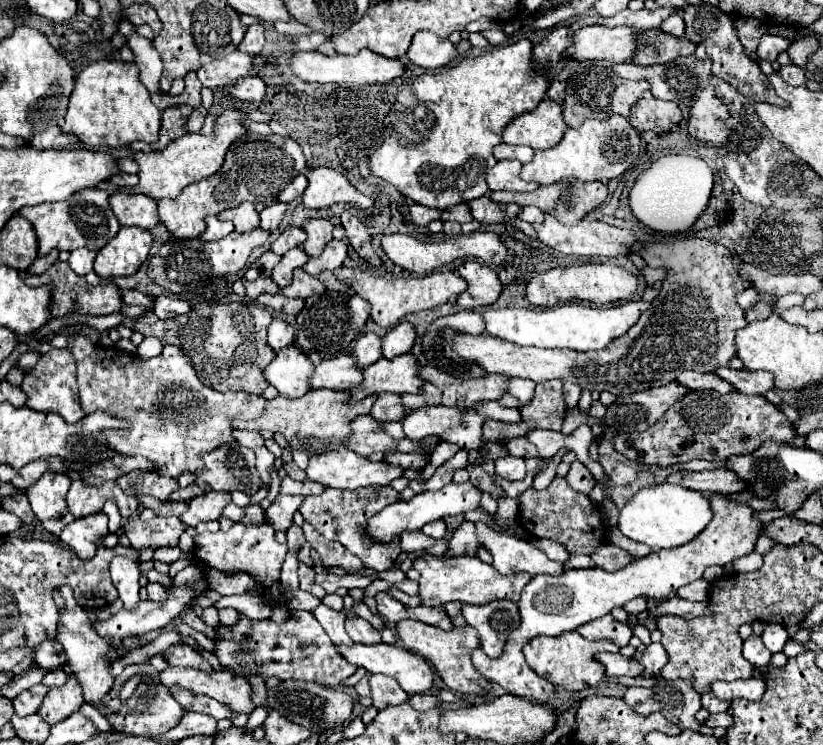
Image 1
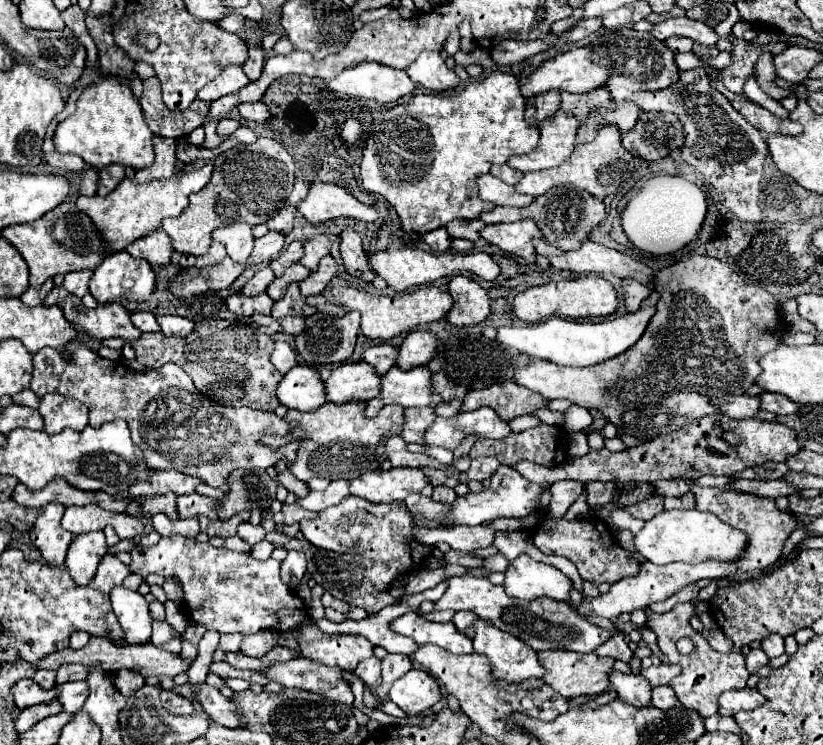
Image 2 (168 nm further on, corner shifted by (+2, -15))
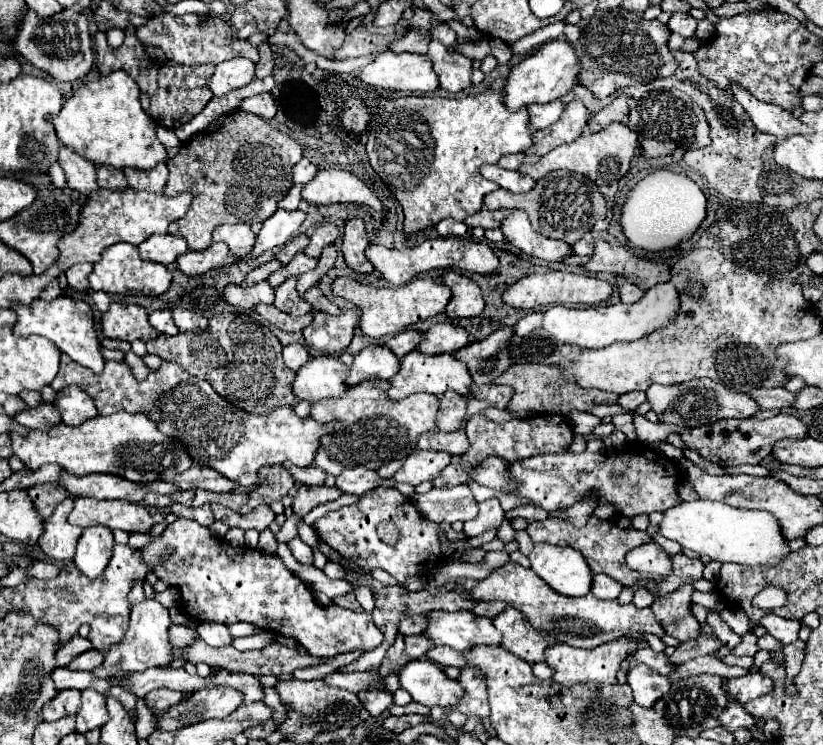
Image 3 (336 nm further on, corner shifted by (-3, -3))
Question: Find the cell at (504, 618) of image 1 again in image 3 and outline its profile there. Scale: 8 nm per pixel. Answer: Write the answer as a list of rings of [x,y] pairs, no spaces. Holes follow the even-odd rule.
[[[514,608],[502,610],[492,618],[492,624],[502,632],[502,646],[526,660],[540,680],[548,680],[552,676],[552,670],[544,662],[544,650],[554,644],[552,636],[548,638],[538,634]]]

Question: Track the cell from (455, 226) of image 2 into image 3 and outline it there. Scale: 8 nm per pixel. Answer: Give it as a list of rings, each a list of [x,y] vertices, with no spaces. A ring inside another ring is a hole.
[[[488,208],[478,210],[476,214],[470,214],[468,218],[464,218],[464,224],[470,228],[500,228],[500,222],[504,216],[508,216],[510,210],[500,210],[500,212],[490,212]]]

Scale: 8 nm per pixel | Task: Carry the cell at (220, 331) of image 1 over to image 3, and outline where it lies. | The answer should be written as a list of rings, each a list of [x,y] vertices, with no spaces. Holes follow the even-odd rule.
[[[224,312],[212,316],[206,330],[178,332],[176,336],[158,334],[146,342],[146,348],[148,354],[156,354],[162,360],[176,360],[186,372],[210,382],[222,398],[250,414],[268,414],[276,406],[296,404],[296,396],[290,388],[294,372],[282,362],[280,340],[250,314]]]

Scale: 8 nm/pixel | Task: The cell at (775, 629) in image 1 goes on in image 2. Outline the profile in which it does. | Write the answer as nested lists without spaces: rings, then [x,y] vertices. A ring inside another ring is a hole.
[[[771,634],[771,636],[765,636],[763,642],[761,642],[761,648],[763,652],[769,656],[769,658],[777,658],[783,654],[783,638],[779,634]]]

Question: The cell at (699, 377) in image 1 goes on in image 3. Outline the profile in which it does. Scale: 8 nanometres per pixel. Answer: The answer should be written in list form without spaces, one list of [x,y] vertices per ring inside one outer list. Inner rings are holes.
[[[754,388],[748,392],[748,396],[756,400],[760,410],[790,408],[790,402],[794,400],[794,394],[784,388]]]

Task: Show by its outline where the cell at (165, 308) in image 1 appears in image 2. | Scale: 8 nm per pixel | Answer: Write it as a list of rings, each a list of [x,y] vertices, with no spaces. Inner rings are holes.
[[[157,316],[161,330],[165,336],[175,336],[175,338],[185,338],[187,334],[193,332],[195,324],[187,318],[181,316]]]

